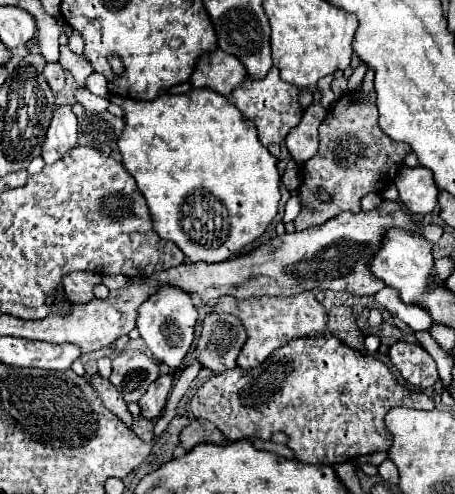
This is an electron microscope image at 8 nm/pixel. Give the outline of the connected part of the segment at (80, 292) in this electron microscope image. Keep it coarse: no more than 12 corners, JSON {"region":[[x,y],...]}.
{"region":[[75,272],[65,278],[65,294],[73,304],[91,302],[101,276]]}

